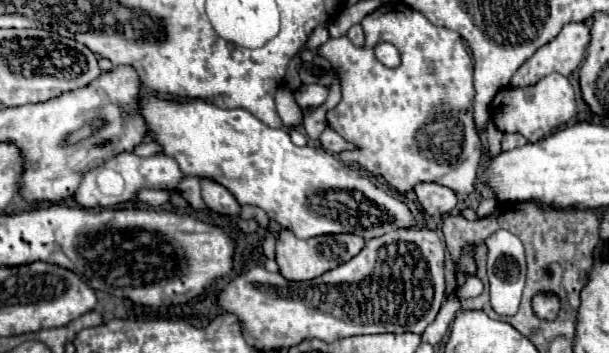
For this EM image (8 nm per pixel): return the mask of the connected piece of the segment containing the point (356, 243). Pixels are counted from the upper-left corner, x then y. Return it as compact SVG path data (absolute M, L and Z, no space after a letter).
M282 230L278 234L278 244L276 244L276 262L280 268L280 274L286 280L314 280L322 276L324 272L348 262L352 256L356 256L364 248L366 240L356 234L324 234L308 240L296 238L290 230Z

